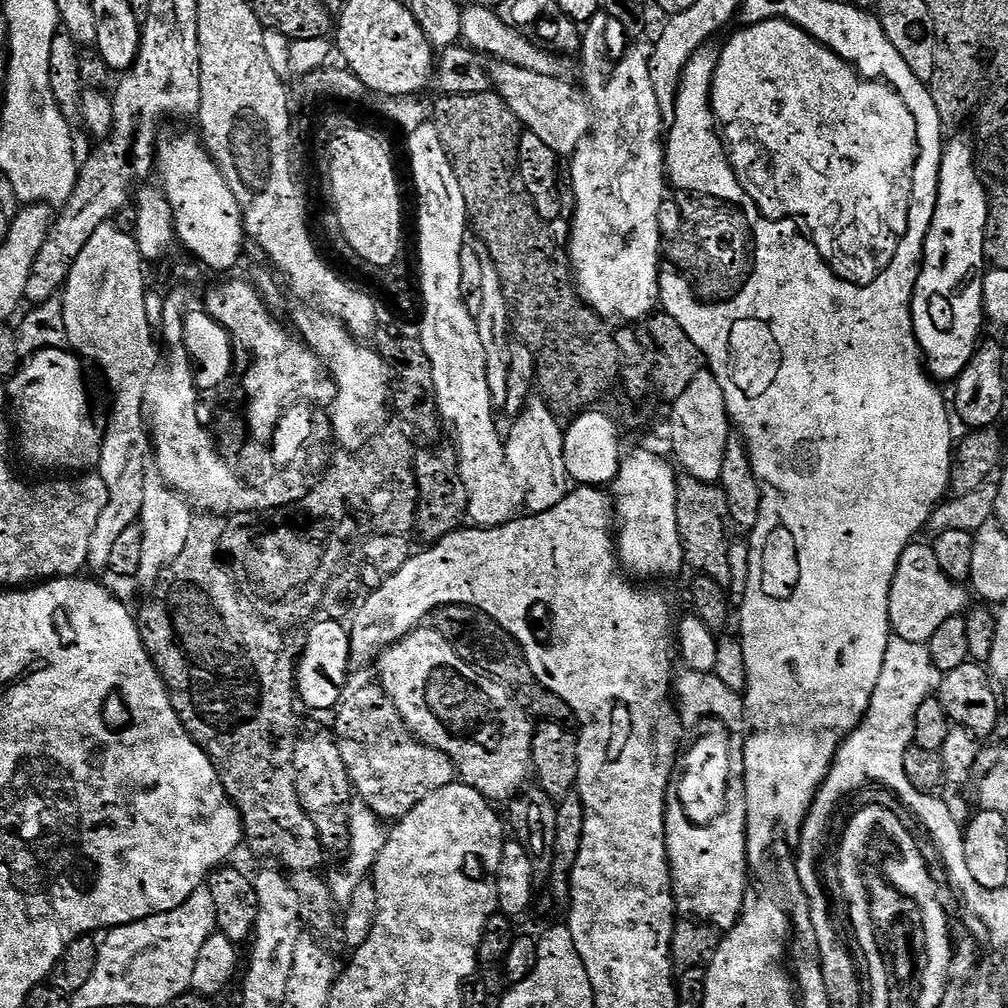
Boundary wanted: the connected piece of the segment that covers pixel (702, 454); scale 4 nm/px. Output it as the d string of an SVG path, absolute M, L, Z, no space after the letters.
M702 370L683 390L678 402L670 406L672 412L672 448L676 451L675 463L707 484L719 484L722 460L726 458L726 442L730 435L730 417L724 383L710 370Z

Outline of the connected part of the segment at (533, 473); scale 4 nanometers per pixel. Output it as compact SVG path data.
M536 398L513 419L516 421L513 422L512 429L506 432L504 453L508 459L512 476L516 480L519 495L522 497L523 507L525 504L528 507L525 509L532 514L545 512L558 506L558 502L562 502L562 498L570 491L568 471L564 461L564 428L556 419L558 419L557 413L543 399Z

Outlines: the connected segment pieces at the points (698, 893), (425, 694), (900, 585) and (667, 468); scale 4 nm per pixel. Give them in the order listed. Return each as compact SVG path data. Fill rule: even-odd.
M671 784L666 798L666 850L677 909L689 917L707 920L721 930L735 926L744 910L744 897L750 892L746 820L694 826L680 810Z
M421 626L396 644L379 653L378 683L394 702L404 725L416 739L440 752L447 753L456 763L456 771L463 783L478 790L489 802L507 802L529 783L533 775L533 721L514 699L513 693L501 681L485 674L474 664L468 664L431 626Z
M913 542L902 554L896 567L894 582L890 586L888 623L891 631L906 642L927 645L928 639L946 622L946 618L959 616L969 607L970 592L963 583L950 579L938 566L931 543Z
M640 448L629 456L627 453L621 459L620 473L610 485L614 516L619 521L618 559L633 577L672 576L675 572L685 571L686 568L684 543L678 530L676 509L678 472L669 464L658 453Z

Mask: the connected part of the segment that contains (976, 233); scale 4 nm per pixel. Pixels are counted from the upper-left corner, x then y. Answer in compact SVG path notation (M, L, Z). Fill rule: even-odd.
M949 139L944 145L944 153L942 154L942 166L940 167L940 177L938 178L938 206L934 206L934 218L930 222L928 232L924 235L924 261L920 264L920 273L918 274L918 282L914 286L914 294L912 295L912 325L914 326L914 334L916 341L920 347L923 359L926 361L926 368L929 373L937 381L955 382L962 374L962 370L966 370L966 366L970 362L970 358L976 353L978 341L981 339L980 331L986 325L986 313L984 311L983 302L983 282L986 273L986 261L984 258L984 235L986 234L986 226L988 225L988 189L980 180L980 174L976 171L976 154L971 143L968 144L964 140Z

